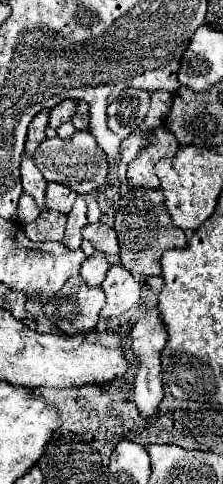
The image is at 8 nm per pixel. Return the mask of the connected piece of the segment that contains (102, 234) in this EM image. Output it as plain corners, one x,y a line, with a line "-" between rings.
90,223
82,229
82,237
88,239
94,245
94,249
106,255
118,255
118,237
110,225

